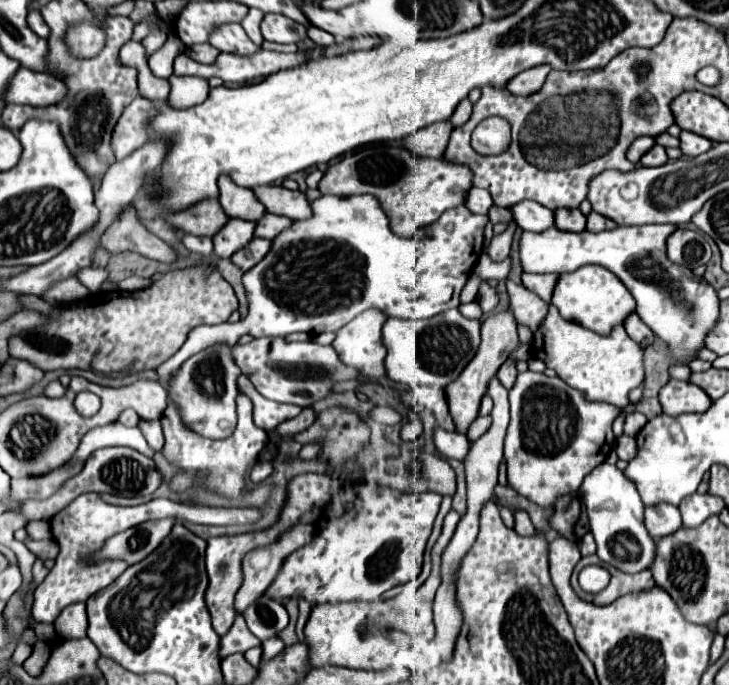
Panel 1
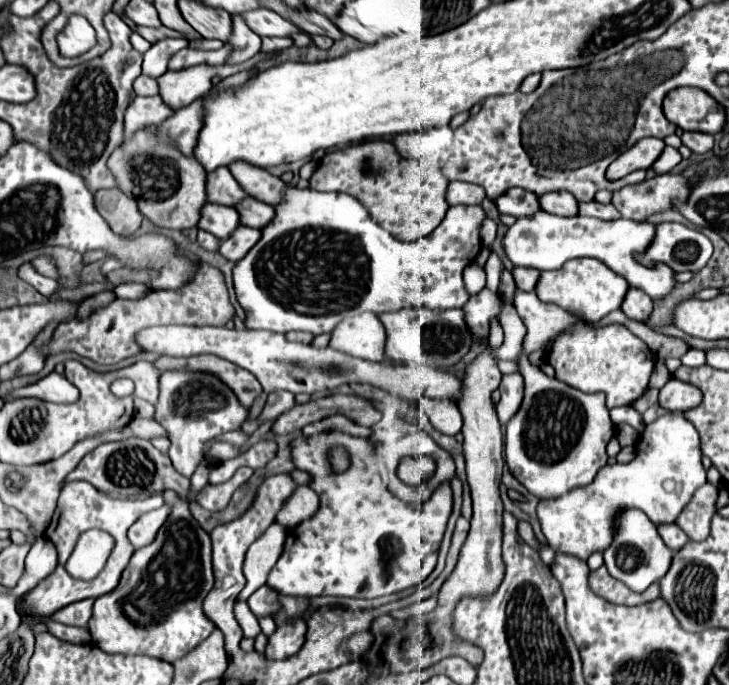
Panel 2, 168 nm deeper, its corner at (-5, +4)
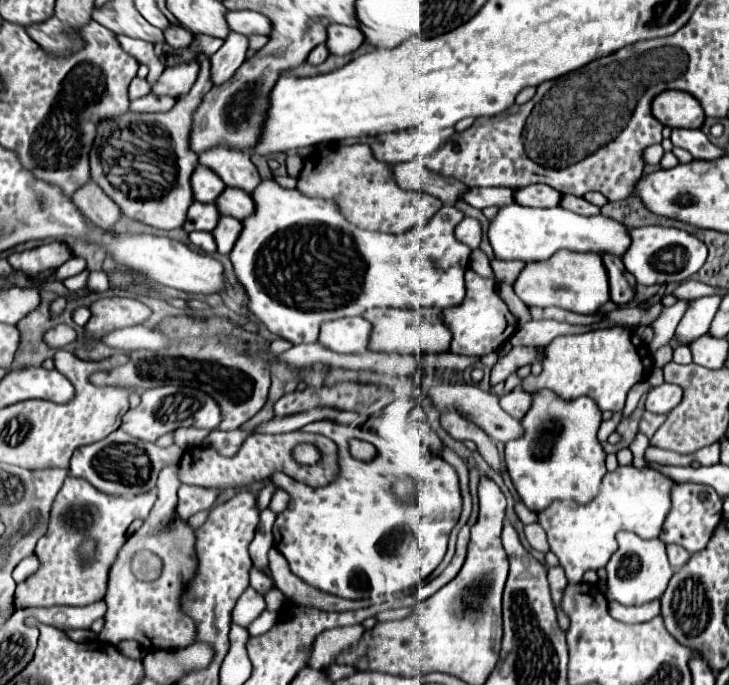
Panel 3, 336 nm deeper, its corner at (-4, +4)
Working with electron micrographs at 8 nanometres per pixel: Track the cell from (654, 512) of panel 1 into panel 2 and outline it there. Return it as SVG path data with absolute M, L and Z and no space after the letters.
M670 523L670 525L666 525L666 527L658 527L658 531L660 531L660 537L664 539L664 543L666 543L672 551L680 551L680 549L688 543L686 535L682 535L682 531L678 531L678 525L676 525L676 523Z

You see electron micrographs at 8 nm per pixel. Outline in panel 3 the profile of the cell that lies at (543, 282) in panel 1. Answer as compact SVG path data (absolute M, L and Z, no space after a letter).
M493 259L491 261L491 267L495 271L497 281L503 281L507 285L513 285L515 279L517 279L517 275L523 271L525 263L521 263L521 261L499 261L499 259Z

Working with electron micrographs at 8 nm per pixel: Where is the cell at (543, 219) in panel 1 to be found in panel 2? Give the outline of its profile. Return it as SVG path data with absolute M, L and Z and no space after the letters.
M512 187L508 189L504 195L500 195L498 199L494 199L496 209L500 213L508 213L508 215L532 215L534 211L538 211L538 195L520 189L520 187Z

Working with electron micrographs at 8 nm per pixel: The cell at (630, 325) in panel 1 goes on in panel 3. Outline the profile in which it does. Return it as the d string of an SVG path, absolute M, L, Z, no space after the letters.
M603 255L603 263L609 273L609 291L611 291L611 301L617 305L627 305L629 301L635 299L635 285L637 281L629 271L625 271L621 259L613 255Z

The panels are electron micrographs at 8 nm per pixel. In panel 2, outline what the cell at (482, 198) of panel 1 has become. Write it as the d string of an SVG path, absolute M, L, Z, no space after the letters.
M450 181L446 189L448 205L480 205L484 197L484 191L474 183Z

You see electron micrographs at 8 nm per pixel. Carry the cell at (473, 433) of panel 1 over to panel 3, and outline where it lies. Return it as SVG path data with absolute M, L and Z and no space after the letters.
M515 387L513 391L505 393L501 399L499 399L501 407L515 419L521 419L529 407L531 407L531 395L527 391L523 391L523 387Z

